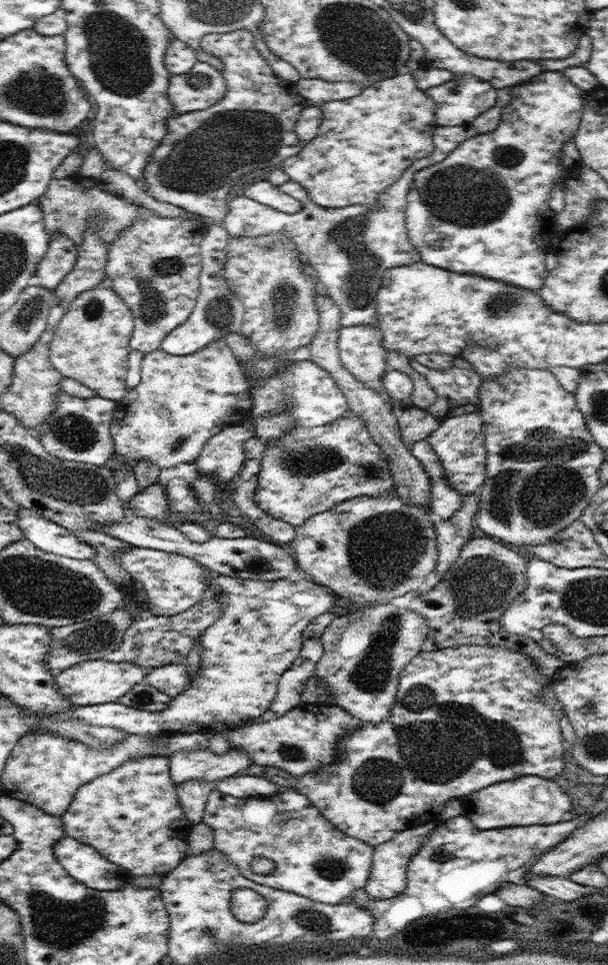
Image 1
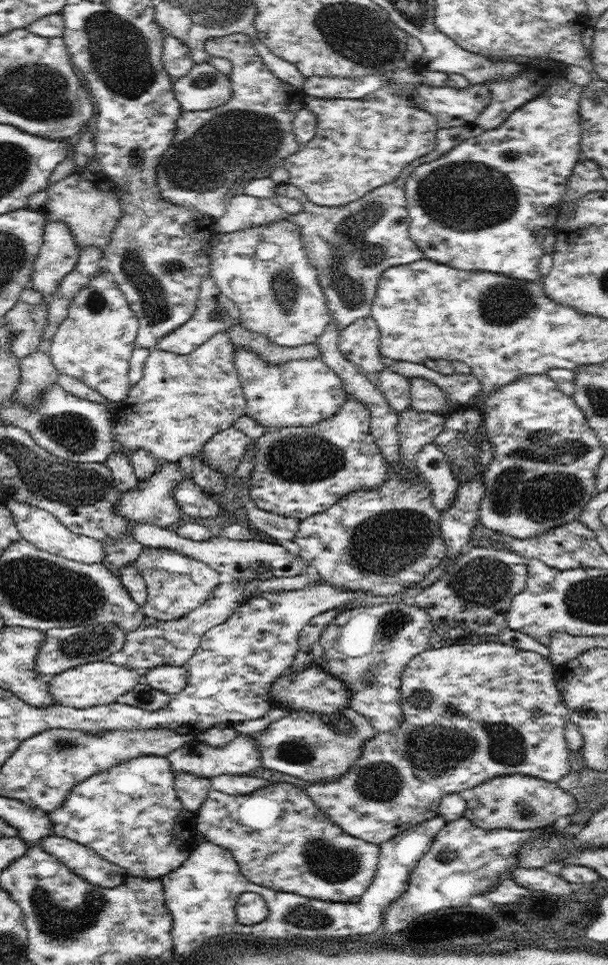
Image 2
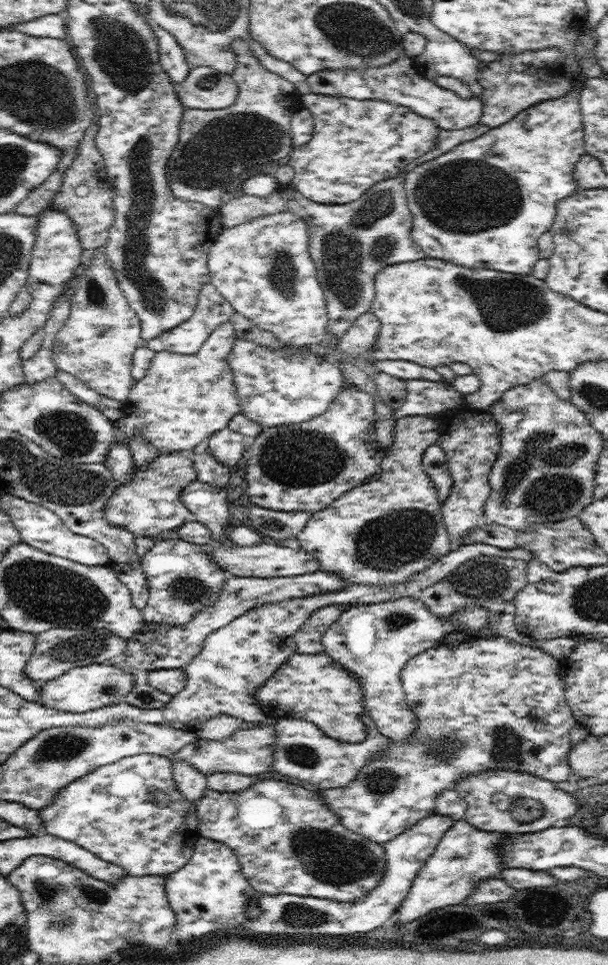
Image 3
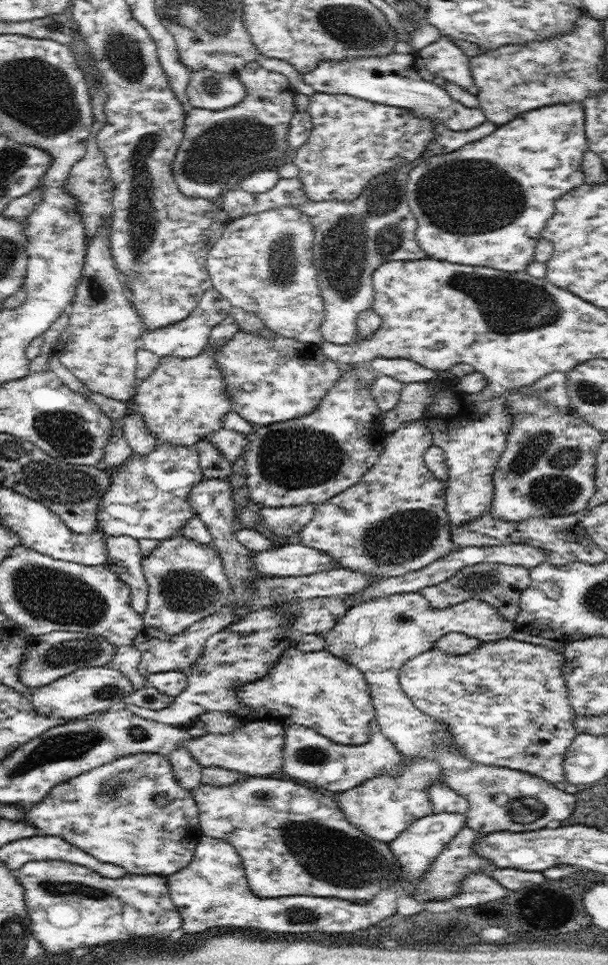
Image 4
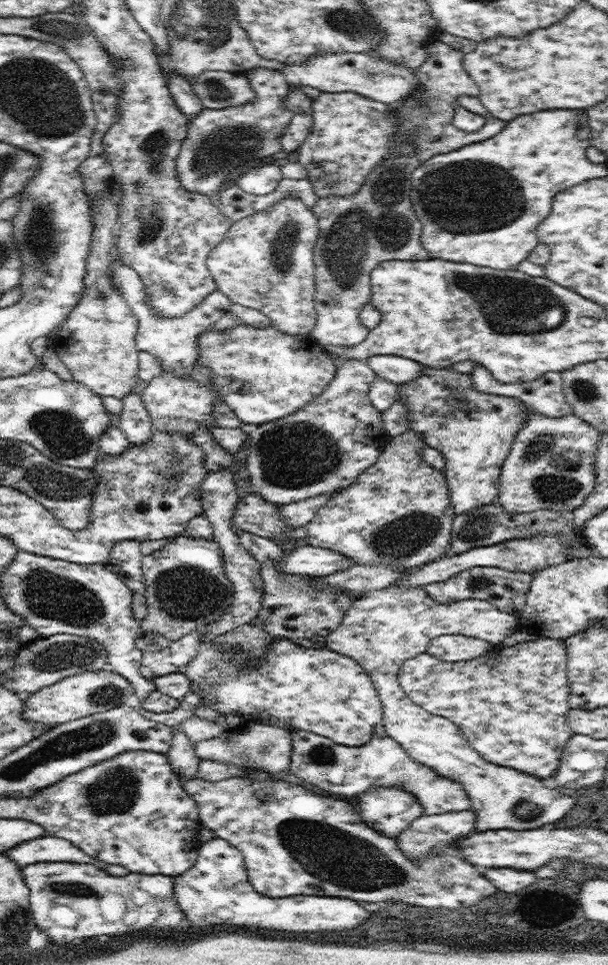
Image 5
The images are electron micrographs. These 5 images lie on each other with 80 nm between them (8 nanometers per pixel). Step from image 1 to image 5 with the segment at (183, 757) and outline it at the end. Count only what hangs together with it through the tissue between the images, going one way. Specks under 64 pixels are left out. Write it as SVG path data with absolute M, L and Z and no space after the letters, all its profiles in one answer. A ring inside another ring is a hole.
M252 723L244 733L238 732L228 739L216 737L202 740L194 744L194 749L200 759L223 762L235 766L242 773L248 772L248 769L260 769L260 772L270 772L272 776L283 773L290 768L293 751L290 731L261 723Z

